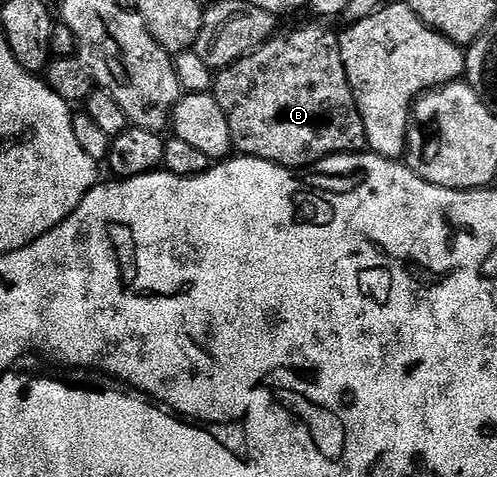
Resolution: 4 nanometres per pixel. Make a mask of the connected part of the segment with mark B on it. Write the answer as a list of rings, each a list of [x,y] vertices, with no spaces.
[[[311,22],[315,23],[277,33],[252,55],[237,60],[232,67],[222,68],[214,76],[213,94],[217,105],[221,105],[221,113],[225,113],[229,121],[231,146],[240,156],[269,161],[278,167],[311,169],[332,157],[359,153],[367,147],[363,118],[357,109],[349,77],[345,77],[339,35],[322,27],[327,26],[322,22]]]

